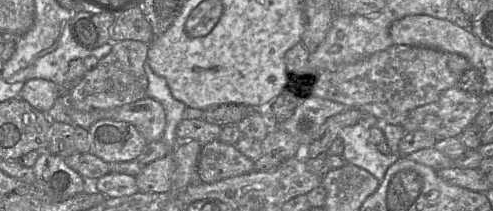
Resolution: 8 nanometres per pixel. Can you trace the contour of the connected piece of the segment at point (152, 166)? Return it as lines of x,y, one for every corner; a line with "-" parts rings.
171,153
146,165
136,176
139,192
163,193
170,191
174,172
175,163

